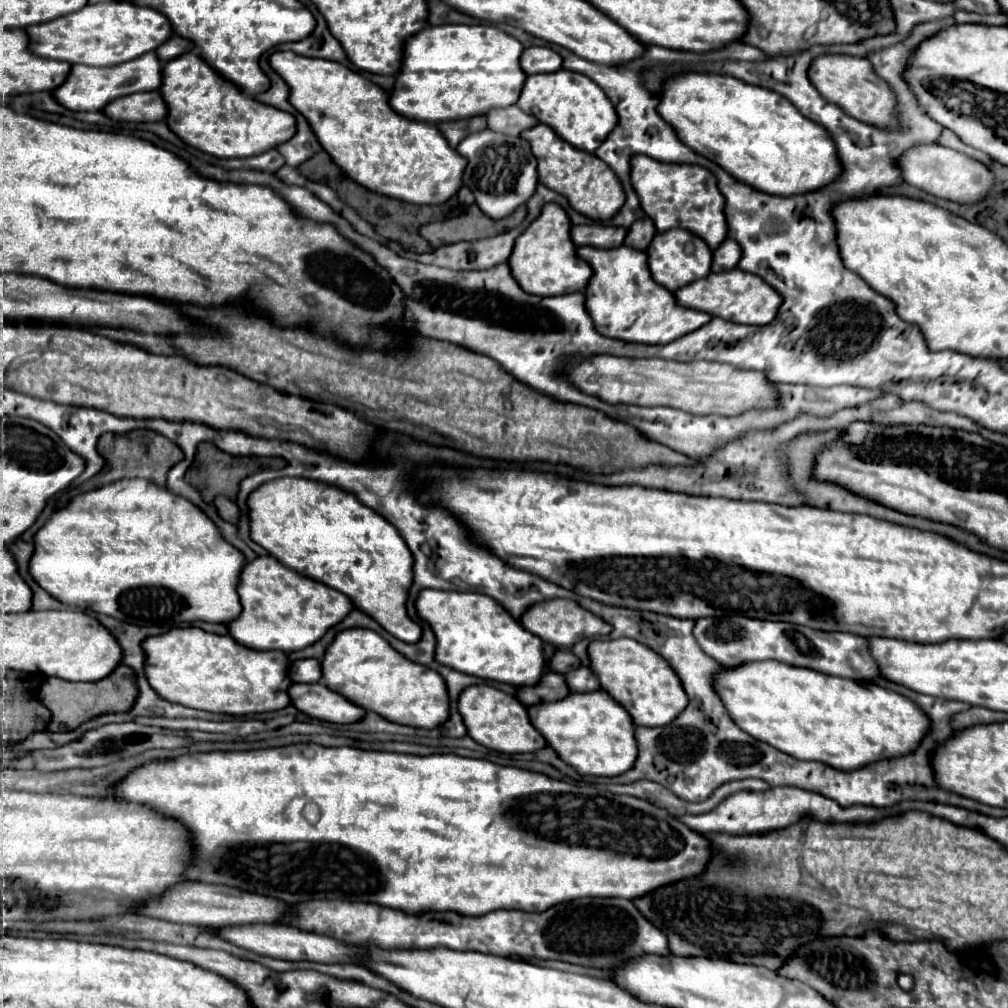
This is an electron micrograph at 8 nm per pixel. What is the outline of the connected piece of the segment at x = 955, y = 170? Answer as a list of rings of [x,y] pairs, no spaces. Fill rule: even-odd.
[[[923,143],[923,145],[915,145],[911,149],[907,149],[901,157],[899,157],[899,167],[901,167],[901,177],[905,183],[915,185],[935,197],[943,197],[943,199],[951,199],[951,201],[959,201],[959,203],[973,203],[985,197],[985,193],[991,187],[991,179],[993,175],[989,173],[989,169],[959,153],[953,149],[947,149],[943,145],[937,143]]]

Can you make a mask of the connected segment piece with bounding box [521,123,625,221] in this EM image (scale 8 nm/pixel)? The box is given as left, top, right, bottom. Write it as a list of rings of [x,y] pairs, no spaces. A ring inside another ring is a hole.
[[[539,123],[531,129],[525,129],[521,133],[521,137],[529,141],[533,155],[539,161],[537,163],[539,183],[547,185],[555,193],[567,197],[569,205],[575,211],[579,211],[581,215],[591,217],[595,221],[609,221],[619,211],[619,207],[625,201],[625,193],[623,193],[621,183],[615,177],[615,173],[601,159],[597,159],[593,153],[575,149],[573,145],[569,145],[567,141],[557,137],[557,133],[543,123]]]

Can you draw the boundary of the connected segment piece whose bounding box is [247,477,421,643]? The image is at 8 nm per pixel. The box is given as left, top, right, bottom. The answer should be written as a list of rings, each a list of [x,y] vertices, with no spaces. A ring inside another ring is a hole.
[[[281,477],[263,483],[249,495],[247,507],[249,535],[271,557],[309,579],[315,579],[331,589],[345,593],[359,611],[373,617],[393,637],[399,637],[407,643],[419,641],[421,627],[409,619],[405,609],[407,591],[413,583],[413,557],[405,541],[399,537],[397,529],[389,521],[385,521],[373,509],[359,503],[351,493],[301,477]]]

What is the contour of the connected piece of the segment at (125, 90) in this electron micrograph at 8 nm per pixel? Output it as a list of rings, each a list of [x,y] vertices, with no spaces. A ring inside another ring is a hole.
[[[145,53],[135,61],[126,61],[111,67],[93,67],[90,65],[73,65],[67,81],[53,91],[57,103],[71,111],[103,111],[107,103],[117,97],[125,97],[139,91],[153,91],[161,85],[161,65],[155,53]]]

